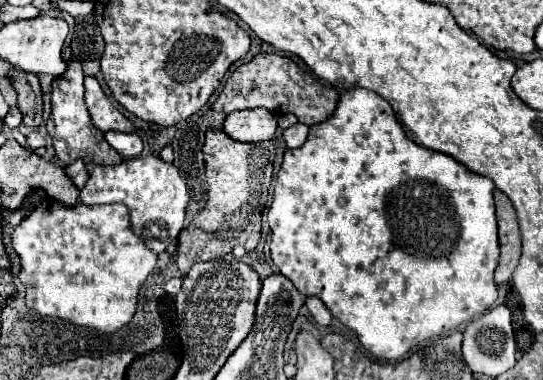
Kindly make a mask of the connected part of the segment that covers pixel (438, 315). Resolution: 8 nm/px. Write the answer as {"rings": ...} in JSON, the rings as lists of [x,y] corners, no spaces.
{"rings":[[[353,88],[341,94],[337,110],[329,120],[309,128],[309,136],[301,148],[285,150],[281,170],[277,174],[277,186],[273,192],[273,204],[267,214],[271,226],[271,258],[281,270],[281,274],[289,278],[303,296],[317,296],[329,308],[333,318],[343,322],[347,328],[355,330],[359,342],[369,354],[373,354],[377,360],[395,362],[403,358],[421,340],[447,334],[449,330],[471,322],[475,316],[485,314],[495,304],[497,288],[494,283],[494,271],[499,262],[499,240],[493,188],[495,184],[489,178],[473,174],[451,156],[443,152],[439,154],[435,150],[425,150],[423,146],[409,140],[399,120],[395,118],[395,112],[391,110],[389,102],[383,100],[379,94],[365,88]]]}

